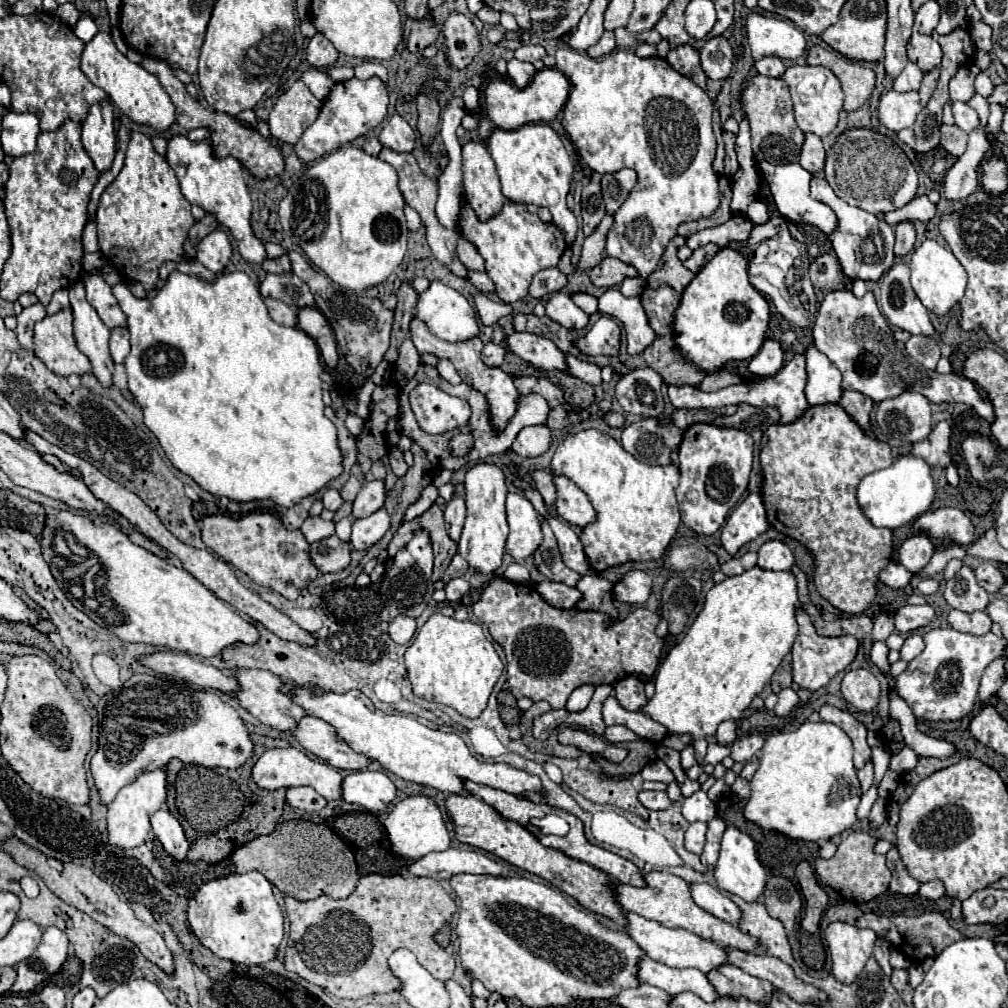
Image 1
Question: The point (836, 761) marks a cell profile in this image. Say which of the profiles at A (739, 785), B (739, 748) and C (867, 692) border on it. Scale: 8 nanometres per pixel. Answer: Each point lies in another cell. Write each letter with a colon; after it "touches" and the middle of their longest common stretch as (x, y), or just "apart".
A: touches (751, 790)
B: touches (762, 746)
C: apart

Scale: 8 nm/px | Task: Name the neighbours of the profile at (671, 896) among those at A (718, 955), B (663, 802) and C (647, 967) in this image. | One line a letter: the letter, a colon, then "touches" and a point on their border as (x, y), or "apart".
A: touches (679, 928)
B: apart
C: apart

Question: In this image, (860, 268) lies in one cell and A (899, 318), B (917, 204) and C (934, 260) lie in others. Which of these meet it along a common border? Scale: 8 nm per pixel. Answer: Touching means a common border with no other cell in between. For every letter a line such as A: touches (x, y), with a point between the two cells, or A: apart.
A: touches (885, 273)
B: touches (886, 222)
C: apart

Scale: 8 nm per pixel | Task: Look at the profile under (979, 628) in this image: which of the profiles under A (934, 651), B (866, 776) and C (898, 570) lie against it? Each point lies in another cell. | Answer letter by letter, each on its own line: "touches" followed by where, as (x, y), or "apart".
A: touches (967, 633)
B: apart
C: apart

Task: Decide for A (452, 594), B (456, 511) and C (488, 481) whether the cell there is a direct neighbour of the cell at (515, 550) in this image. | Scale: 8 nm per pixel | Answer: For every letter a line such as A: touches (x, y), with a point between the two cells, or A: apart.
A: apart
B: apart
C: touches (506, 521)

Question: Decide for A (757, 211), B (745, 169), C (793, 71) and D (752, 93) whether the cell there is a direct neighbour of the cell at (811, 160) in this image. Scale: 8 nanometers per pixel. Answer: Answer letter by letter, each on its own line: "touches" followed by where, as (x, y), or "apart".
A: apart
B: apart
C: touches (813, 134)
D: touches (801, 147)

